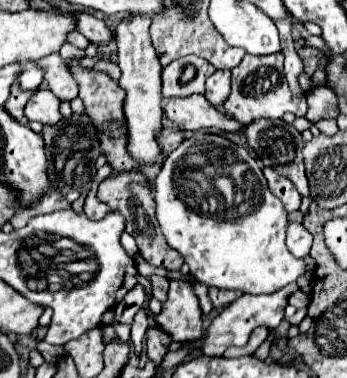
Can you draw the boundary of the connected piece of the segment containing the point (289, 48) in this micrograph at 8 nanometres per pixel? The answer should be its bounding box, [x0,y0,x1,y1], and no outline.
[276,21,304,95]

